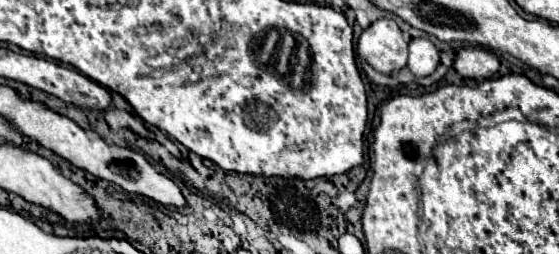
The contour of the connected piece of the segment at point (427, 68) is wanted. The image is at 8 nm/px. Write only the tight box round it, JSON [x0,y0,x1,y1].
[407,39,439,77]

